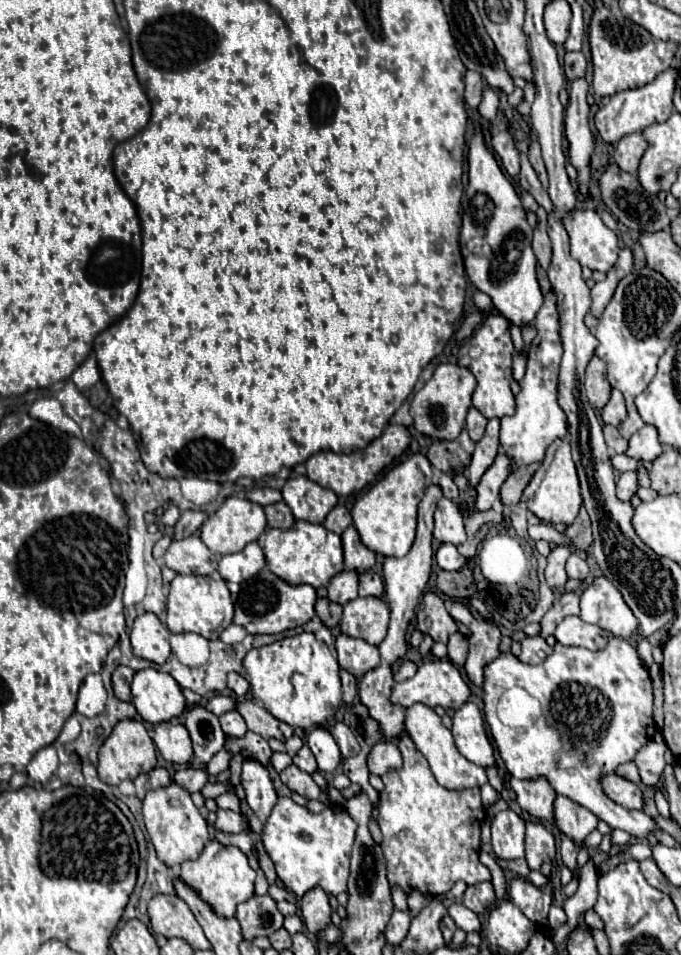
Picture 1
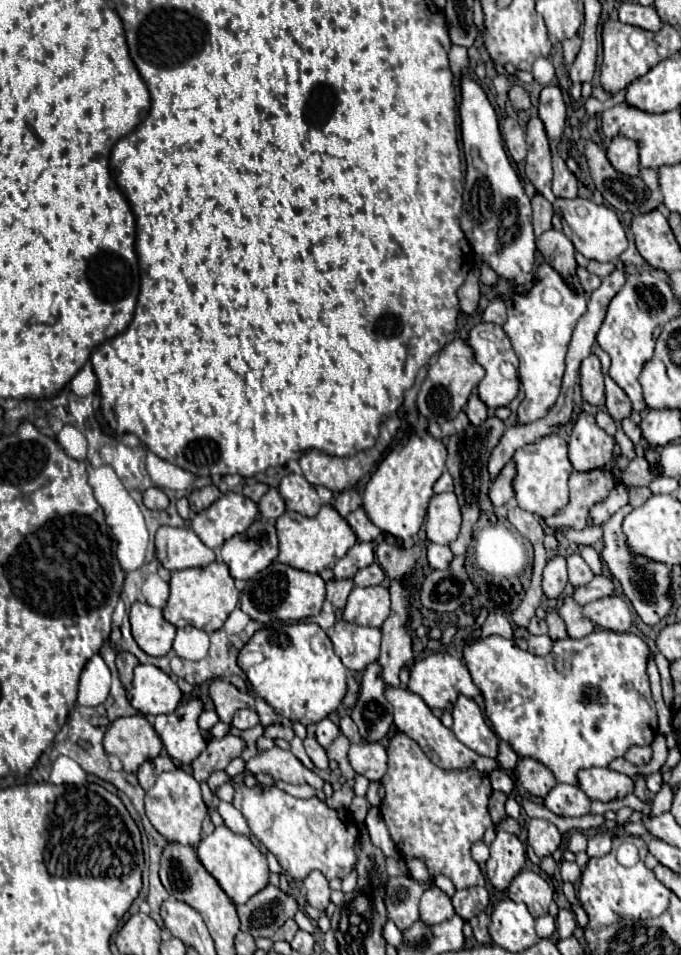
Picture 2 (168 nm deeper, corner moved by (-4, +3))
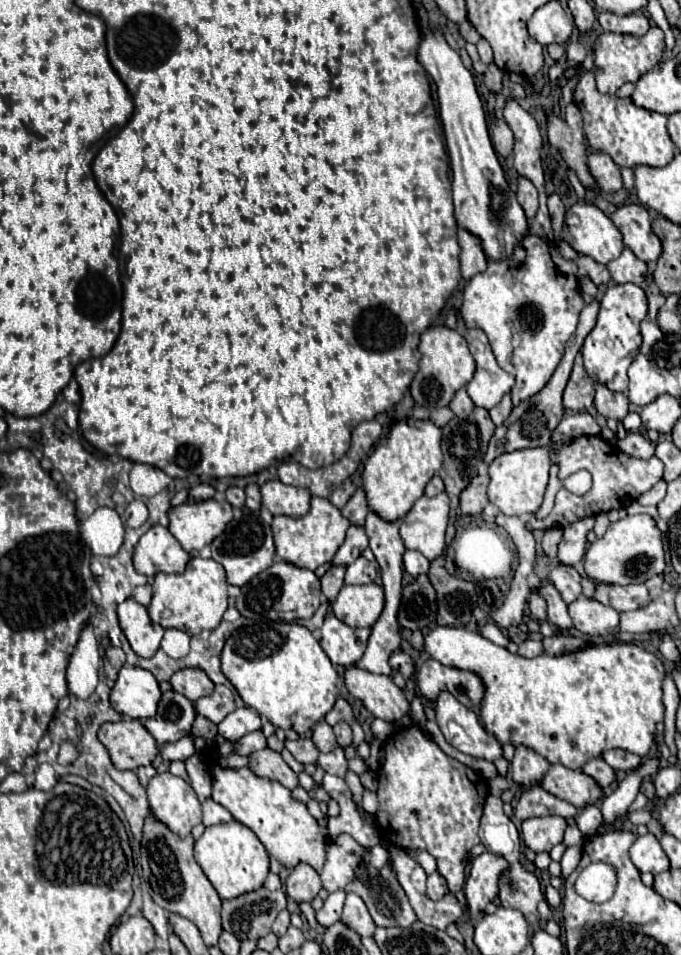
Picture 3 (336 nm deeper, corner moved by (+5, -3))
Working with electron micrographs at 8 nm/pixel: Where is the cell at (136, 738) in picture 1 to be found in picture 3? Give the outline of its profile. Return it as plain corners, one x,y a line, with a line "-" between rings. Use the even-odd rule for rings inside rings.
136,718
102,724
98,738
108,748
110,758
118,770
150,766
158,754
156,740

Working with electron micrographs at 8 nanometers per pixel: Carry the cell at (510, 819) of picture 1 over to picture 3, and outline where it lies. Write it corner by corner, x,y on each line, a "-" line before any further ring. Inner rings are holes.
488,852
472,860
470,872
462,890
462,904
472,916
480,914
486,908
486,904
496,898
498,878
506,866
508,864
504,858

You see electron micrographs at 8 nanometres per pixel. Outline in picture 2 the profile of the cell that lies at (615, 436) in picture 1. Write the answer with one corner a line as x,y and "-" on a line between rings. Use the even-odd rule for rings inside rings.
601,410
601,412
597,412
597,424
609,434
609,436
615,436
615,432
617,432
617,426
615,426
615,422
613,422
613,418
605,412
605,410

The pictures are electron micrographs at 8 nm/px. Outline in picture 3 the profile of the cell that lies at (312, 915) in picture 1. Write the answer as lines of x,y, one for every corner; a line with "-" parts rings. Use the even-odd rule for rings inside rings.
300,862
296,868
292,868
288,880
286,880
286,892
292,896
296,902
310,902
312,898
318,896
318,890
322,888
318,872
310,866

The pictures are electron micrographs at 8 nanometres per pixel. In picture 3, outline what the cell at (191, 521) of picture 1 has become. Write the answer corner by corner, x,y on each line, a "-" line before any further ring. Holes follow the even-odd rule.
198,484
194,488
190,488
190,496
188,500
190,502
198,502
198,500
208,500
208,498
214,498
216,490
210,486
210,484

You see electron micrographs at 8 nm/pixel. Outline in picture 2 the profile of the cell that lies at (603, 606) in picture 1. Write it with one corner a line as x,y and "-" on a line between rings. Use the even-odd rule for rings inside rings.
605,596
603,600
589,602
583,606
583,614
597,626
613,632
629,632
633,624
629,604
621,596

